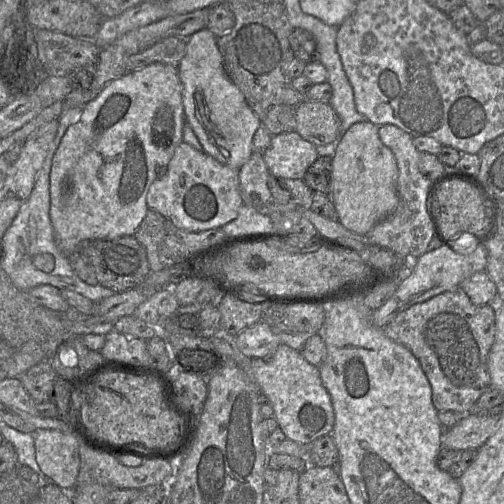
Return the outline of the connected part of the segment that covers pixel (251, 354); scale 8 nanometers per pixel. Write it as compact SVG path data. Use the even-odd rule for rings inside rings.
M262 321L242 330L234 338L234 343L240 353L249 358L270 358L281 344L271 326Z

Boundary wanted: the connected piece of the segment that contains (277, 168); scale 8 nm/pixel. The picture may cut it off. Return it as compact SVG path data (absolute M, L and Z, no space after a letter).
M296 131L273 135L270 146L263 154L269 173L277 178L304 179L308 168L318 158L316 146L303 139Z

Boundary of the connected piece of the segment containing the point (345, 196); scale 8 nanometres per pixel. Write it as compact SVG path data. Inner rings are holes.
M370 121L356 122L339 137L332 157L331 194L338 221L348 230L366 235L396 209L398 167L390 148L379 137L379 126Z

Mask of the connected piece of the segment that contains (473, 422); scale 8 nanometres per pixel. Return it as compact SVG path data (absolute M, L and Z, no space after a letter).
M466 414L458 424L445 434L445 436L441 434L442 445L458 451L479 449L495 433L498 424L499 416Z

